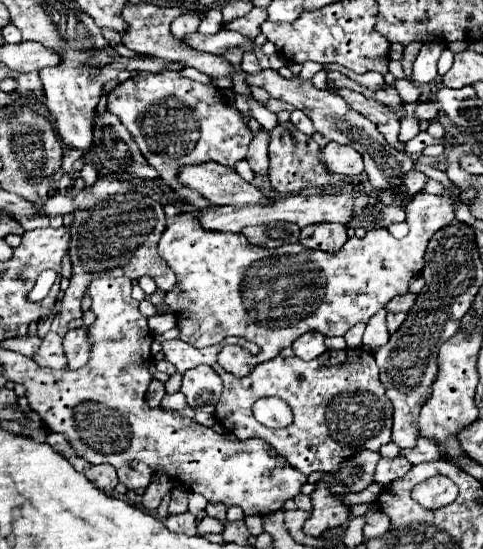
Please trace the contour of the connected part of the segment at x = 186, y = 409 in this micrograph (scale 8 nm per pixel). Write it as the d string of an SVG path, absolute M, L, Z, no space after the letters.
M180 391L174 395L164 395L162 407L172 409L172 411L180 411L184 417L190 417L190 419L194 417L194 409L190 409L190 405L186 403L186 397Z

